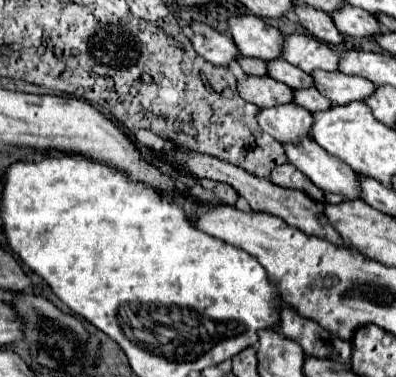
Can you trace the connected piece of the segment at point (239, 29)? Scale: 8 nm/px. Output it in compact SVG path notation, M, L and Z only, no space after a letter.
M231 17L229 33L243 57L255 57L263 61L273 61L281 57L285 35L279 29L263 23L259 17Z

